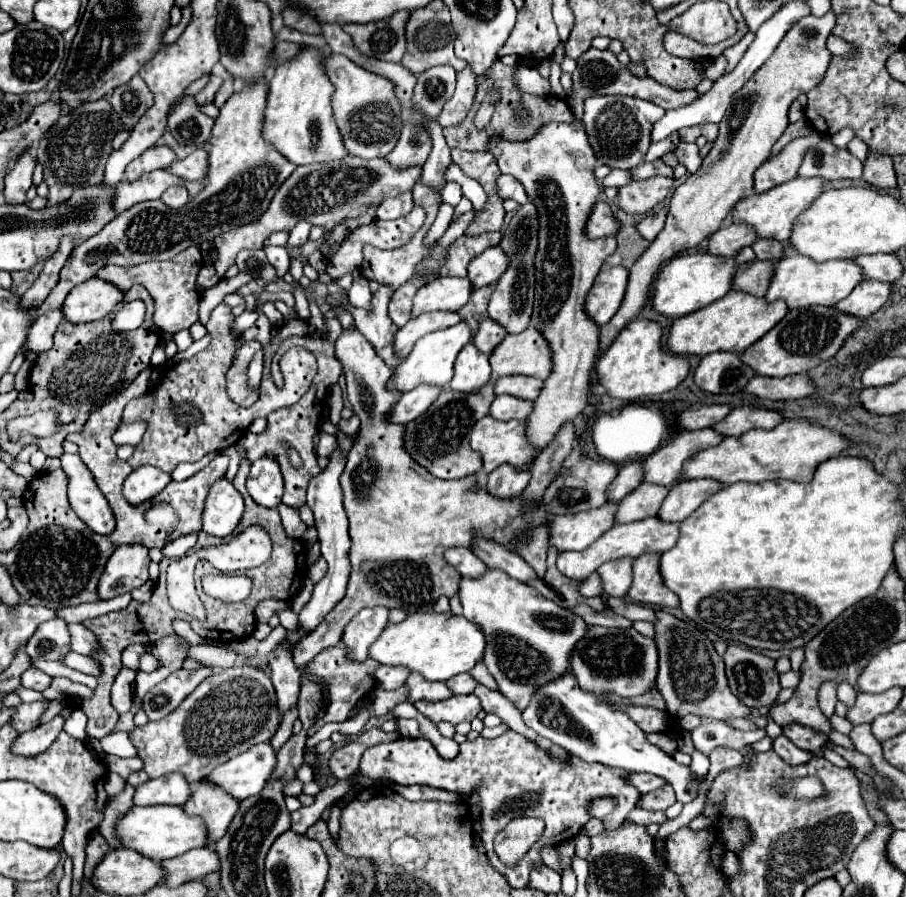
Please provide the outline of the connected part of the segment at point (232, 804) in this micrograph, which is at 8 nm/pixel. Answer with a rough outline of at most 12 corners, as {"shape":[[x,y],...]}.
{"shape":[[193,785],[185,813],[207,823],[209,841],[227,833],[239,809],[219,785]]}

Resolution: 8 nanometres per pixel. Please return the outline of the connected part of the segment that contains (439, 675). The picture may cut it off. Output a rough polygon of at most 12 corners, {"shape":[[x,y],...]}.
{"shape":[[411,613],[369,647],[383,665],[447,681],[483,661],[461,615]]}

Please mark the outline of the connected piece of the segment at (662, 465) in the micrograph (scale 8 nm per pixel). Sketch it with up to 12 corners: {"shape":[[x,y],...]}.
{"shape":[[711,427],[681,431],[643,461],[645,481],[675,485],[683,463],[719,445]]}

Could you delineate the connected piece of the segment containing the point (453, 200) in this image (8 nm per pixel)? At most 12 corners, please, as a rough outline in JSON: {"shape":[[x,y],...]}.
{"shape":[[447,183],[443,201],[457,205],[463,197],[459,183]]}

